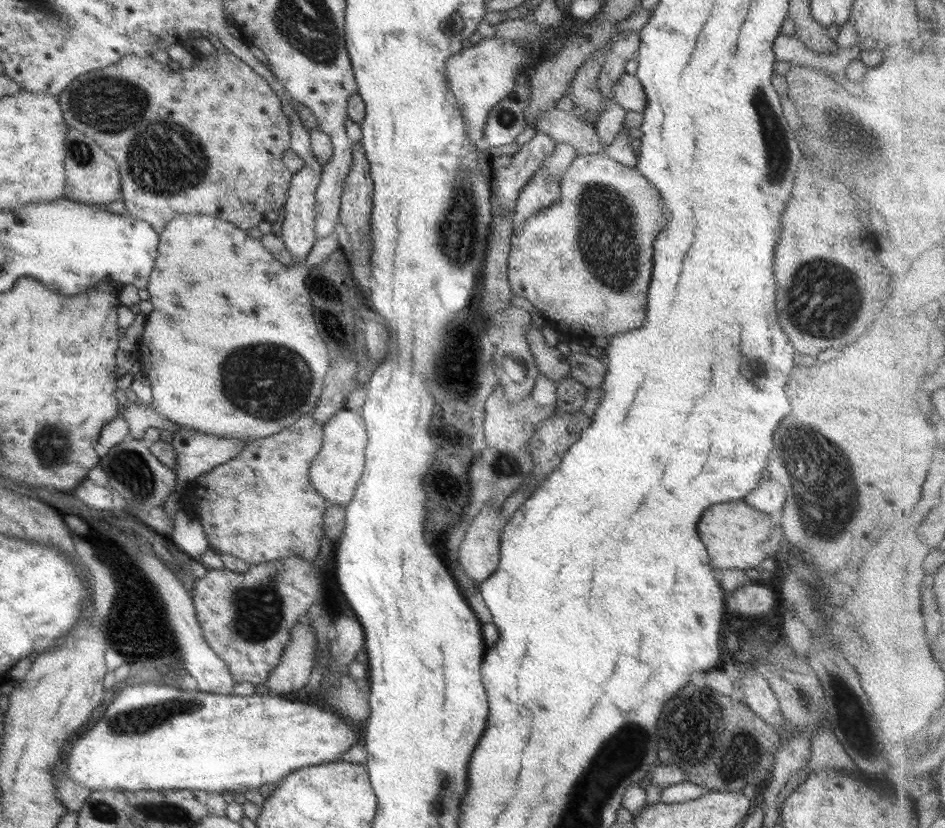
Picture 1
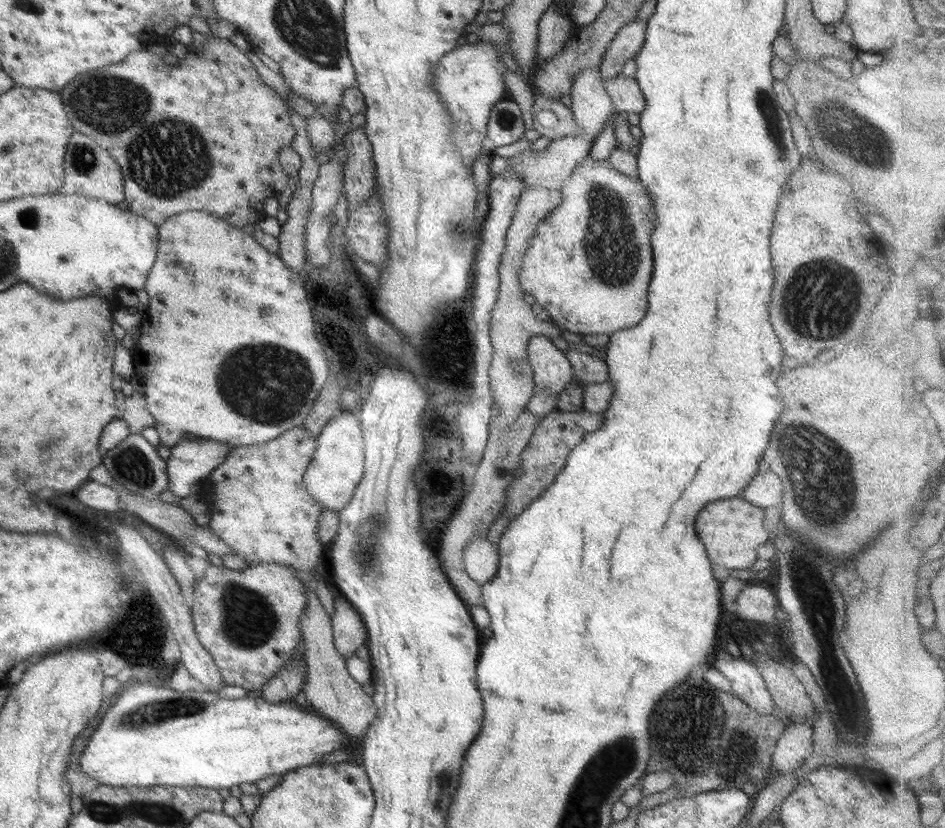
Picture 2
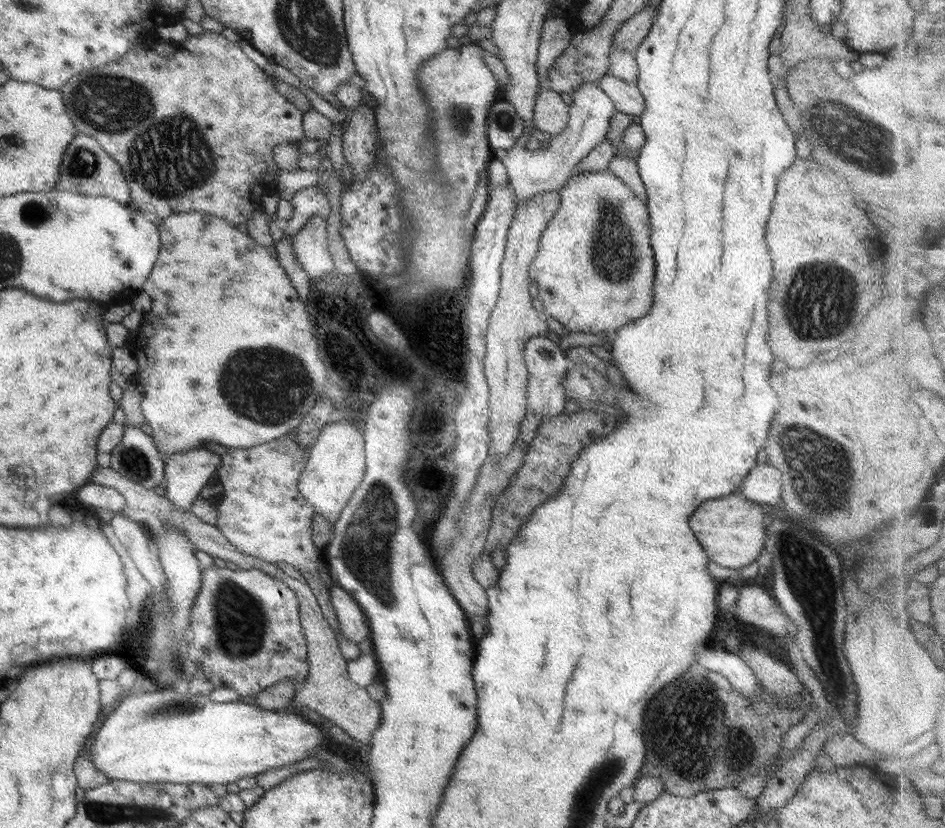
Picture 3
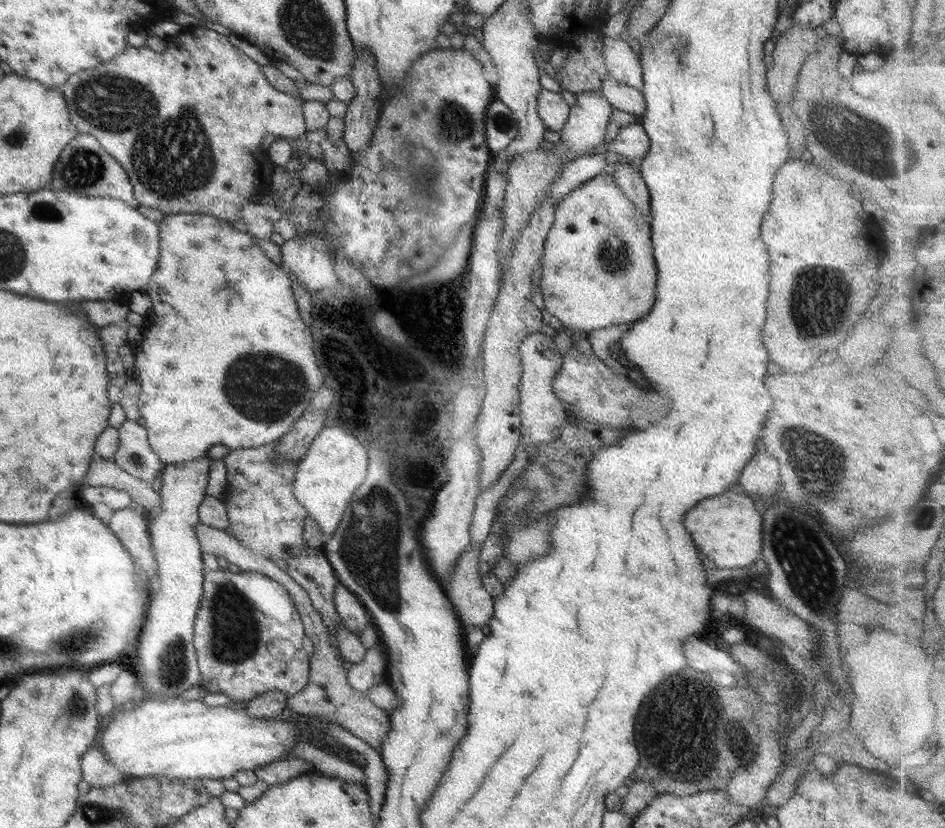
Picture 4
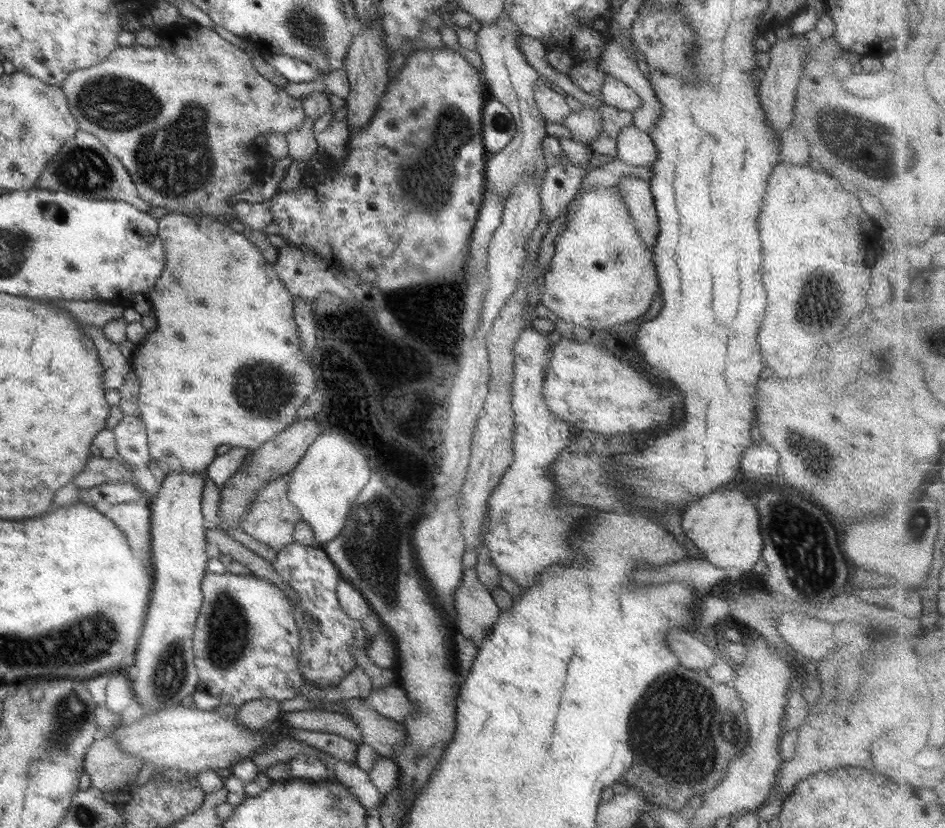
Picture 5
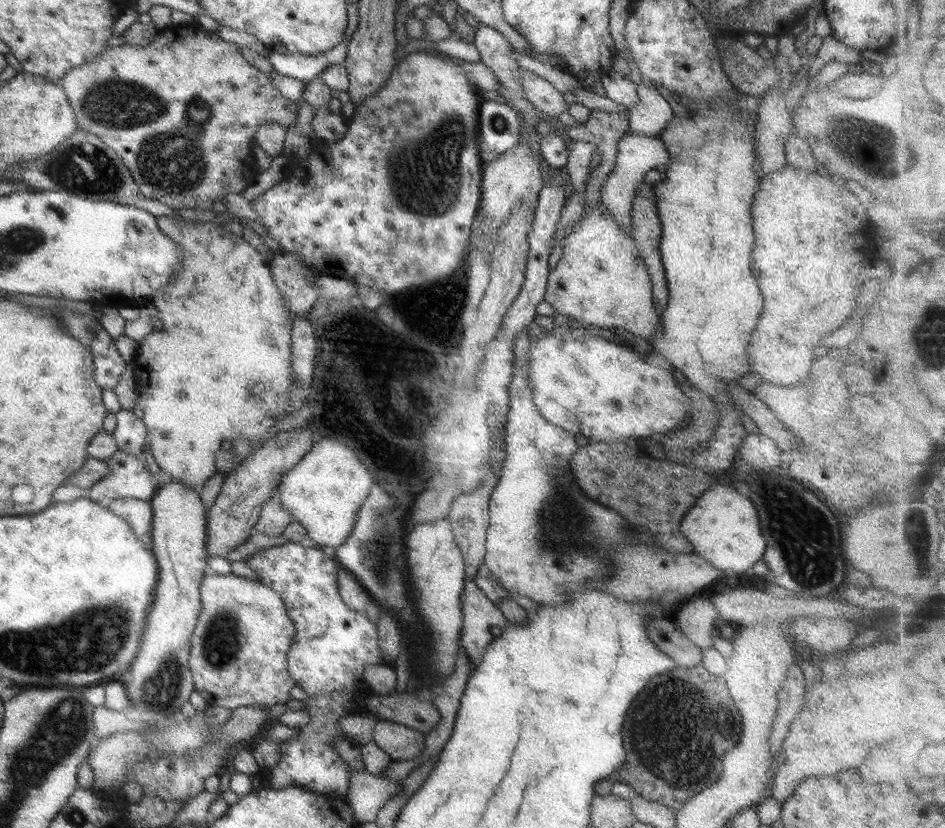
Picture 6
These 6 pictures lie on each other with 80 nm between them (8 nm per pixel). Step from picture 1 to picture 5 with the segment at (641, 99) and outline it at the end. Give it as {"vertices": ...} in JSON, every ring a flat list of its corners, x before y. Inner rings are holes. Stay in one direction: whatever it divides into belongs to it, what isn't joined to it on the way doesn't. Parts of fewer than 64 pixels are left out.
{"vertices":[[608,74,603,79,599,97,605,105,629,113,637,111,642,106,640,96,632,88]]}

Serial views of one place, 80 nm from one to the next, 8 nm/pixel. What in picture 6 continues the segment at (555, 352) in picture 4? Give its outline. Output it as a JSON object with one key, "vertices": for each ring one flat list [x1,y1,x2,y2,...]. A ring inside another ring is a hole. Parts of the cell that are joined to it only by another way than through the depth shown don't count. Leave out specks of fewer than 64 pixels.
{"vertices":[[527,330,514,336,512,344,512,373,508,384,509,407,506,410,504,426,504,458,499,480,488,500,488,527,484,544,484,563,505,592,527,596,531,601,543,606,565,606,567,596,579,587,593,585,597,590,605,590,607,596,619,602,641,602,653,598,659,600,667,592,691,595,711,584,722,572,711,563,705,562,694,552,673,554,663,550,653,550,646,544,634,544,628,532,628,523,614,510,601,506,587,498,574,483,568,465,571,453,578,446,573,435,561,427,545,420,533,404,532,388,526,381,526,362,530,358,532,337]]}

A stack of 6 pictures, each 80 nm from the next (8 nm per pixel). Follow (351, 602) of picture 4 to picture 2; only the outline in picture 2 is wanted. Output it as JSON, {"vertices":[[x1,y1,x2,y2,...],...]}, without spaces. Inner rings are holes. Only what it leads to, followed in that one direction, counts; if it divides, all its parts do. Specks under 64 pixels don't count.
{"vertices":[[332,592,334,612,330,616,333,646,345,660,366,643,367,634,362,619,339,592]]}

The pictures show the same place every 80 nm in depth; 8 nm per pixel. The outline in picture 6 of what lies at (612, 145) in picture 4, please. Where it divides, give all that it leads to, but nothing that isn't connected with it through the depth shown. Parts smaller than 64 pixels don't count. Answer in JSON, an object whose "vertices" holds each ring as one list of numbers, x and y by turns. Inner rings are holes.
{"vertices":[[625,132,617,143,617,155,613,169,607,174,599,189,599,202,610,212,612,219,631,237,630,210,631,201,637,184,643,183,645,172,651,168,661,170,670,161,669,153,658,135,647,136]]}

